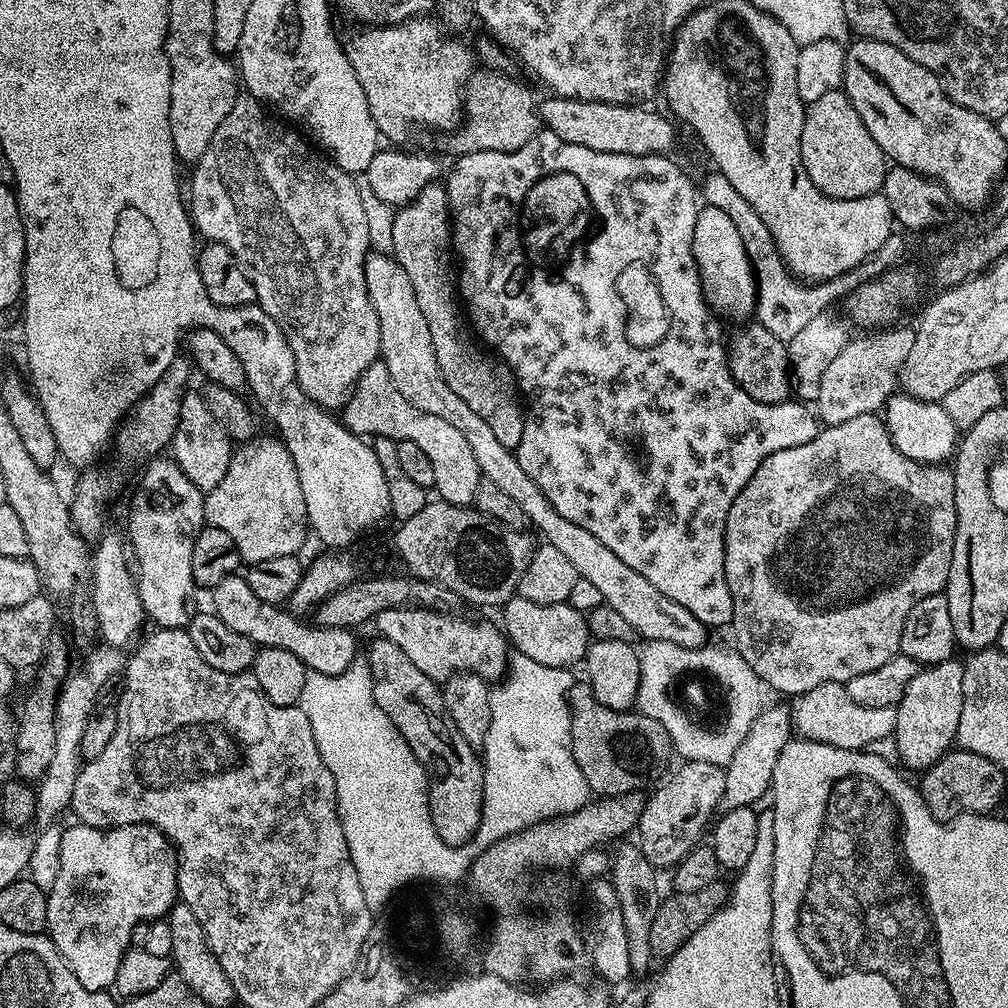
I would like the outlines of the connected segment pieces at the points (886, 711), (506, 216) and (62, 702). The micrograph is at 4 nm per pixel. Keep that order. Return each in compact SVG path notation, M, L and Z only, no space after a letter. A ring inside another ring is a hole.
M838 681L825 682L795 697L791 705L795 731L805 740L813 740L842 750L868 750L874 742L889 739L896 730L896 709L858 706L847 687Z
M540 130L540 131L537 131L537 134L536 134L536 136L535 136L535 137L534 137L534 138L530 138L530 142L526 142L526 146L522 146L522 147L521 147L521 148L519 148L519 149L518 149L518 150L514 150L514 151L513 151L513 152L475 152L475 153L474 153L474 154L466 154L466 155L465 155L465 156L462 156L462 157L459 157L459 159L457 159L457 160L456 160L456 161L455 161L455 163L456 163L456 165L454 165L454 166L453 166L453 168L452 168L452 173L450 173L450 174L449 174L449 176L448 176L448 180L447 180L447 179L446 179L446 187L447 187L447 189L448 189L448 210L449 210L449 213L450 213L450 223L451 223L451 226L452 226L452 238L451 238L451 241L452 241L452 243L453 243L453 245L454 245L454 252L455 252L455 255L456 255L456 256L457 256L457 257L458 257L458 296L459 296L459 299L460 299L460 300L461 300L461 301L462 301L462 304L463 304L463 307L464 307L464 308L465 308L465 309L466 309L466 316L467 316L467 319L468 319L468 320L469 320L469 321L470 321L470 324L471 324L471 327L472 327L472 328L473 328L473 329L474 329L474 332L475 332L475 335L476 335L476 336L477 336L477 337L480 337L480 336L484 336L484 340L485 340L485 341L484 341L484 340L483 340L483 343L484 343L484 344L485 344L485 345L487 345L487 347L488 347L488 348L489 348L489 349L491 349L491 351L492 351L492 352L493 352L493 353L495 353L495 355L496 355L496 356L497 356L497 357L499 357L499 359L500 359L500 360L501 360L501 361L503 361L503 363L505 363L505 364L507 364L507 366L508 366L508 370L509 370L509 372L511 372L511 373L512 373L512 375L513 375L513 377L514 377L514 379L515 379L515 381L516 381L516 386L517 386L517 389L518 389L518 392L519 392L519 395L520 395L520 396L521 396L521 397L522 397L522 404L523 404L523 407L524 407L524 408L525 408L525 409L526 409L526 411L525 411L525 412L524 412L524 429L523 429L523 430L522 430L522 438L521 438L521 439L520 439L520 445L518 445L518 447L517 447L517 448L515 448L515 450L514 450L514 451L515 451L515 453L516 453L516 457L517 457L517 458L518 458L518 462L519 462L519 463L520 463L520 465L521 465L521 466L522 466L522 470L526 470L526 474L530 474L530 478L532 478L532 479L533 479L533 480L534 480L534 482L535 482L535 483L536 483L536 485L537 485L537 486L538 486L538 490L542 490L542 494L546 494L546 498L547 498L547 499L548 499L548 501L549 501L549 502L550 502L550 506L554 506L554 510L558 510L558 514L562 514L562 518L566 518L566 519L567 519L567 520L569 520L569 521L570 521L570 522L574 522L574 523L575 523L575 524L577 524L577 525L578 525L578 526L582 526L582 530L590 530L590 534L594 534L594 538L598 538L598 542L602 542L602 543L603 543L603 544L605 544L605 545L606 545L606 546L607 546L607 547L608 547L608 548L609 548L609 549L610 549L610 550L614 550L614 554L618 554L618 558L622 558L622 562L626 562L626 566L630 566L630 570L638 570L638 574L642 574L642 578L646 578L646 582L650 582L650 586L654 586L654 587L655 587L655 588L657 588L657 589L658 589L658 590L662 590L662 594L666 594L666 598L670 598L670 599L671 599L671 600L673 600L673 601L674 601L674 602L678 602L678 606L686 606L686 610L690 610L690 614L694 614L694 618L698 618L698 622L702 622L702 623L703 623L703 624L704 624L704 625L706 625L706 626L707 626L707 627L708 627L708 628L709 628L709 629L712 629L712 628L720 628L720 627L722 627L722 626L723 626L723 624L724 624L724 627L725 627L725 626L728 626L728 625L731 625L731 623L732 623L732 615L733 615L733 614L734 614L734 602L732 602L732 601L731 601L731 598L730 598L730 586L729 586L729 585L728 585L728 583L727 583L727 582L726 582L726 570L725 570L725 569L724 569L724 531L725 531L725 530L726 530L726 514L730 514L730 506L734 506L734 498L738 498L738 494L739 494L739 493L740 493L740 491L741 491L741 490L742 490L742 486L746 486L746 482L750 482L750 478L754 478L754 470L758 470L758 466L762 466L762 462L763 462L763 461L764 461L764 460L765 460L765 459L766 459L766 458L770 458L770 454L774 454L774 453L775 453L775 452L777 452L777 451L778 451L778 450L786 450L786 449L787 449L787 448L790 448L790 447L792 447L792 446L802 446L802 445L803 445L803 444L805 444L805 443L806 443L806 442L810 442L810 441L811 441L811 440L813 440L813 439L814 439L814 437L815 437L815 436L816 436L816 433L817 433L817 431L818 431L818 420L817 420L817 417L816 417L816 416L815 416L815 415L813 415L813 413L812 413L812 412L811 412L811 411L809 411L809 412L810 412L810 413L808 413L808 412L807 412L807 410L806 410L806 409L804 409L804 408L807 408L807 407L805 407L805 405L804 405L804 404L803 404L803 403L800 403L800 402L795 402L795 403L796 403L796 404L792 404L792 403L793 403L793 402L785 402L785 403L783 403L783 404L763 404L763 403L762 403L762 402L758 402L758 401L757 401L757 400L755 400L755 399L754 399L754 398L750 398L750 394L746 394L746 390L742 390L742 386L738 386L738 382L737 382L737 381L736 381L736 380L735 380L735 378L733 378L733 377L732 377L732 372L731 372L731 370L730 370L730 369L729 369L729 368L728 368L728 353L727 353L727 351L726 351L726 348L725 348L725 345L723 345L723 346L722 346L722 345L720 345L720 344L719 344L719 340L720 340L720 328L719 328L719 326L718 326L718 325L716 325L716 324L715 324L715 322L716 322L716 323L717 323L717 321L716 321L716 320L715 320L715 319L714 319L714 316L713 316L713 313L712 313L712 312L711 312L711 311L710 311L710 309L709 309L709 307L708 307L708 305L707 305L707 303L706 303L706 301L705 301L705 298L704 298L704 289L703 289L703 287L702 287L702 285L701 285L701 282L700 282L700 273L699 273L699 272L697 272L697 271L696 271L696 260L695 260L695 259L693 259L693 257L692 257L692 239L693 239L693 238L694 238L694 226L695 226L695 225L696 225L696 213L697 213L697 211L698 211L698 203L697 203L697 204L696 204L696 200L697 200L697 202L698 202L698 188L697 188L697 185L696 185L696 184L694 184L694 185L692 185L692 180L691 180L691 178L690 178L690 177L688 177L688 176L687 176L687 174L686 174L686 173L684 173L684 172L683 172L683 170L682 170L682 169L680 169L680 168L679 168L679 166L678 166L678 165L676 165L676 164L675 164L675 162L674 162L674 161L672 161L672 160L671 160L671 159L672 159L672 158L673 158L673 157L672 157L672 156L671 156L671 155L668 155L668 154L653 154L653 155L650 155L650 156L635 156L635 155L634 155L634 154L606 154L606 153L605 153L605 152L599 152L599 151L598 151L598 150L586 150L586 146L574 146L574 145L573 145L573 144L571 144L571 143L570 143L570 142L562 142L562 138L558 138L558 137L557 137L557 136L555 136L555 135L554 135L554 133L553 133L553 132L549 132L549 131L547 131L547 130ZM630 264L642 264L642 266L646 266L646 268L648 268L648 280L650 280L650 284L652 284L652 286L654 286L654 288L658 288L658 284L660 284L660 282L662 282L662 284L664 284L664 294L666 294L666 308L668 308L668 312L670 312L670 310L672 310L672 312L676 312L676 310L678 310L678 308L680 308L680 302L686 302L686 304L684 304L684 308L686 308L686 310L688 310L688 312L686 312L686 318L688 318L688 320L684 320L684 322L682 322L682 320L676 320L676 328L678 328L678 356L676 356L676 350L672 350L672 366L650 366L650 364L646 364L646 352L638 352L638 354L636 354L636 348L632 348L632 346L628 346L628 342L626 342L626 338L624 338L624 336L622 336L622 332L624 332L624 328L622 328L622 316L620 316L620 314L626 314L626 312L630 312L630 306L628 306L628 300L626 300L626 298L624 298L624 302L622 302L622 296L618 296L618 292L616 292L616 288L618 288L618 278L620 278L620 276L622 276L622 272L624 272L624 276L626 276L626 272L628 272L628 266L630 266ZM670 284L676 284L676 288L678 288L678 290L666 290L666 288L670 288ZM636 362L638 362L638 364L642 364L642 370L644 370L644 368L646 368L646 366L650 366L650 368L648 368L648 372L636 372ZM638 434L640 434L640 436L642 436L642 438L644 438L644 444L646 444L646 450L648 450L648 452L650 452L650 454L644 454L644 472L650 472L650 474L642 474L642 472L638 472L638 468L636 468L636 466L634 466L634 464L632 464L632 460L630 460L630 456L628 456L628 454L626 454L626 444L628 444L628 440L630 440L630 438L634 438L634 436L638 436Z
M111 646L93 647L84 665L80 669L69 671L67 679L60 687L59 697L56 700L56 733L54 734L54 756L50 760L50 766L46 766L46 774L40 777L36 788L36 820L48 826L51 820L60 811L67 809L72 803L74 794L74 782L78 778L82 767L80 759L80 743L82 742L82 730L86 722L92 716L98 701L101 699L100 691L104 683L112 675L119 673L126 663L126 656L119 648Z

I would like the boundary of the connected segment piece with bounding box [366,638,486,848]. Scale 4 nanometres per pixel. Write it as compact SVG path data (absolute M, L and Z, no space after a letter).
M376 638L373 642L366 663L372 670L374 698L382 714L386 714L386 718L394 722L398 734L406 738L406 746L414 750L414 758L418 758L421 768L428 776L428 809L430 818L434 822L434 830L438 830L438 838L442 838L442 842L455 848L473 843L486 816L484 766L477 749L472 748L470 742L462 738L462 734L458 734L458 726L454 726L444 705L441 685L426 674L422 674L422 670L418 670L418 666L414 666L414 662L410 662L410 658L406 658L406 654L402 654L402 650L394 646L394 642L383 638Z

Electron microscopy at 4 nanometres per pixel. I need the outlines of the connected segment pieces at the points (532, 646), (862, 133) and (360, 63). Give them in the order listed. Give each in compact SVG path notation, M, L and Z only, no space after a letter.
M519 594L504 603L502 612L502 631L519 655L534 658L534 662L542 662L542 666L555 668L568 668L585 659L590 643L588 617L585 613L574 610L568 604L530 602Z
M843 90L822 94L818 102L807 105L802 126L802 166L822 194L839 200L875 196L883 189L890 161L884 151L870 138L866 122L858 118L858 110Z
M432 18L368 26L346 44L350 66L354 66L358 82L362 82L381 137L393 140L396 146L407 145L404 143L411 138L416 124L455 129L462 116L462 89L474 71L473 49L460 41L463 39L449 38L435 19L428 19Z

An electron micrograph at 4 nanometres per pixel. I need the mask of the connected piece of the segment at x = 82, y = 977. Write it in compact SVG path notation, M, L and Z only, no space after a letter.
M79 822L73 823L73 825L73 828L64 828L61 831L61 852L58 874L53 888L47 891L48 926L46 932L53 946L58 949L64 961L68 963L68 969L72 971L74 978L78 978L78 982L82 982L82 986L86 986L86 990L103 992L111 989L115 985L116 975L118 974L118 962L122 962L125 952L128 951L134 940L132 935L134 926L138 926L142 922L151 922L167 917L168 911L172 909L173 904L177 903L176 853L168 837L159 828L147 822L142 824L123 824L117 828L95 828L94 826L86 826Z

